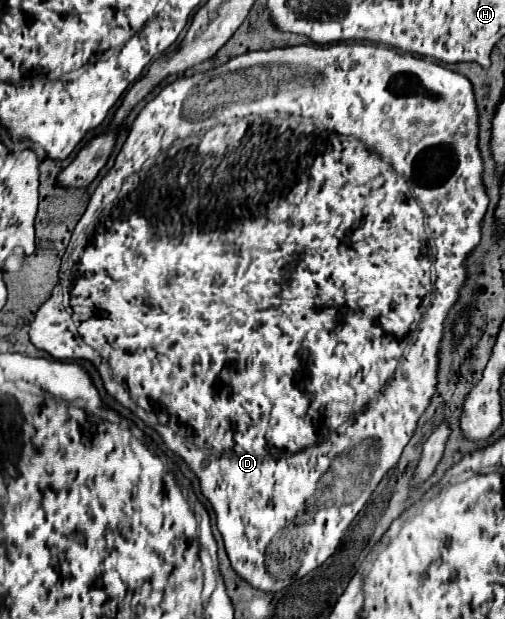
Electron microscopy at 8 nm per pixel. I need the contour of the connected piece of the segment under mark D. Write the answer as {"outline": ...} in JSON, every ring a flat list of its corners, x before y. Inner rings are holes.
{"outline":[[338,42,323,44,322,46,318,44,299,44,299,46,289,46,289,48,256,50,233,58,231,64,233,64,233,68,229,70,229,74,227,74,227,68,225,68,225,64,223,64,223,66,221,66,223,72,217,72,217,76,213,76,213,72,211,72,211,76,209,76,209,72,203,72,203,74,193,74,193,76,189,76,189,78,179,78,179,80,175,80,173,84,165,86,165,88,159,92,159,96,157,96,155,100,151,100,151,102,141,110,141,114,137,116,137,120,135,120,133,126,131,126,131,132,129,132,129,136,127,136,127,140,125,140,121,152,119,152,117,158,115,158,113,168,101,178,101,182,99,182,97,189,90,198,86,211,73,231,75,233,72,234,68,250,75,249,75,252,69,256,69,262,67,262,67,264,61,268,61,272,59,272,59,286,61,286,61,290,63,290,63,306,65,306,65,308,61,308,61,290,57,288,57,290,53,292,53,296,37,310,35,320,33,320,33,324,31,324,29,336,31,336,31,342,33,342,39,350,49,352,53,358,59,358,59,360,75,360,75,358,77,358,77,360,89,360,89,362,93,362,93,358,99,360,99,362,93,362,93,364,95,364,97,368,99,368,99,364,101,364,103,370,99,370,99,372,101,372,101,376,103,376,103,382,105,382,107,392,109,392,111,396,115,396,115,400,119,400,119,402,121,402,123,406,127,406,127,408,133,408,133,404,135,404,135,406,139,406,141,410,145,410,145,412,147,412,147,418,149,418,147,424,149,424,151,428,155,428,155,430,161,434,161,438,163,438,163,442,167,444,167,448,169,448,171,452,179,454,179,456,189,464,189,468,193,470,193,474,201,480,201,492,203,492,203,496,211,502,211,506,213,506,213,510,215,510,217,528,219,528,219,532,221,532,221,536,223,536,225,550,227,550,227,556,229,556,229,560,231,560,233,570,235,570,243,580,247,580,253,588,257,588,257,590,263,590,263,592,279,592,279,590,283,588,283,585,289,584,289,582,293,580,303,578,305,574,309,574,311,570,315,570,317,566,321,566,321,564,335,552,335,548,339,546,341,536,343,536,343,532,347,530,347,526,353,522,353,518,355,518,355,516,359,514,359,510,365,506,365,502,369,500,369,496,373,494,373,490,377,488,377,484,381,482,381,478,387,474,387,470,393,468,393,466,397,464,397,460,399,460,403,448,407,446,409,438,413,436,413,430,415,430,415,426,417,426,419,416,421,416,421,414,425,412,425,408,429,406,429,400,431,400,431,396,435,394,435,384,437,384,437,350,439,350,439,342,441,342,441,336,443,336,443,320,445,320,449,308,457,302,457,296,459,296,457,292,459,292,459,288,465,284,467,272,465,272,465,268,463,268,463,260,465,260,465,256,467,256,467,254,479,244,479,240,481,240,481,220,483,220,485,210,487,210,487,194,485,194,485,188,483,188,483,184,481,184,483,162,481,162,481,156,479,156,479,150,477,150,477,132,479,132,479,126,477,126,477,106,475,106,471,82,469,82,465,76,461,76,461,74,457,74,457,72,451,72,451,70,447,70,447,68,435,64,435,62,429,60,429,58,419,58,419,56,414,56,410,53,401,54,401,52,389,46,379,44,375,46,374,44,367,44,365,42,354,42,352,44],[297,70,299,70,299,74,289,82,289,88,287,88,287,82,281,80,279,76,289,76,289,72,297,72],[311,72,317,72,319,76,313,78],[319,124,325,126,327,130,337,132,337,134,355,136,357,140,337,140,337,136,333,136,333,132,329,132,329,140,327,140,327,132,325,132],[367,440,371,440,371,442,375,444,375,450,379,452,379,454,375,454,375,456,379,456,379,458,375,458,375,468,369,464,369,458,371,458,369,454,345,452,345,450,353,450,355,446,359,446,359,444,363,444,363,442,367,442],[315,492,317,492,317,508,319,508,321,504,325,504,325,506,319,508,319,512,315,512,315,516,309,516,307,500,309,500],[301,542,303,542,303,548,305,548,305,556,303,556]]}

